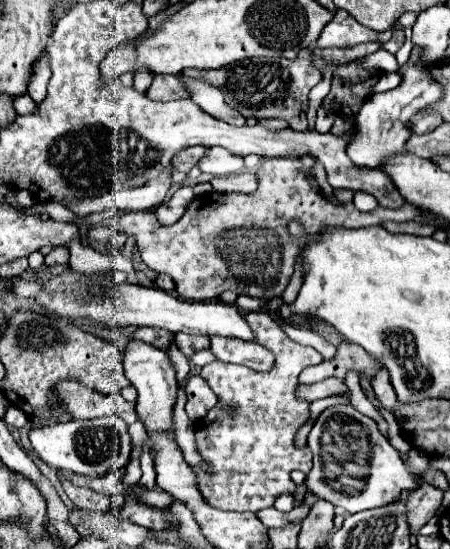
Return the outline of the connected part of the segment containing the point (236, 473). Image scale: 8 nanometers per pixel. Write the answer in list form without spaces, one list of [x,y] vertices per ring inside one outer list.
[[[248,312],[244,318],[254,332],[254,342],[268,348],[276,356],[276,364],[268,372],[224,364],[222,360],[214,360],[202,368],[200,376],[204,376],[214,394],[218,394],[222,406],[236,406],[238,410],[234,416],[228,416],[222,406],[216,406],[208,412],[206,420],[202,420],[208,424],[194,430],[196,452],[206,462],[206,468],[192,466],[192,470],[196,474],[196,486],[208,506],[256,514],[262,508],[274,506],[278,496],[294,494],[296,484],[290,478],[292,470],[308,474],[312,469],[310,448],[294,448],[294,434],[310,416],[310,404],[296,400],[294,390],[298,386],[298,374],[312,364],[320,364],[324,358],[314,348],[290,340],[268,312]]]

